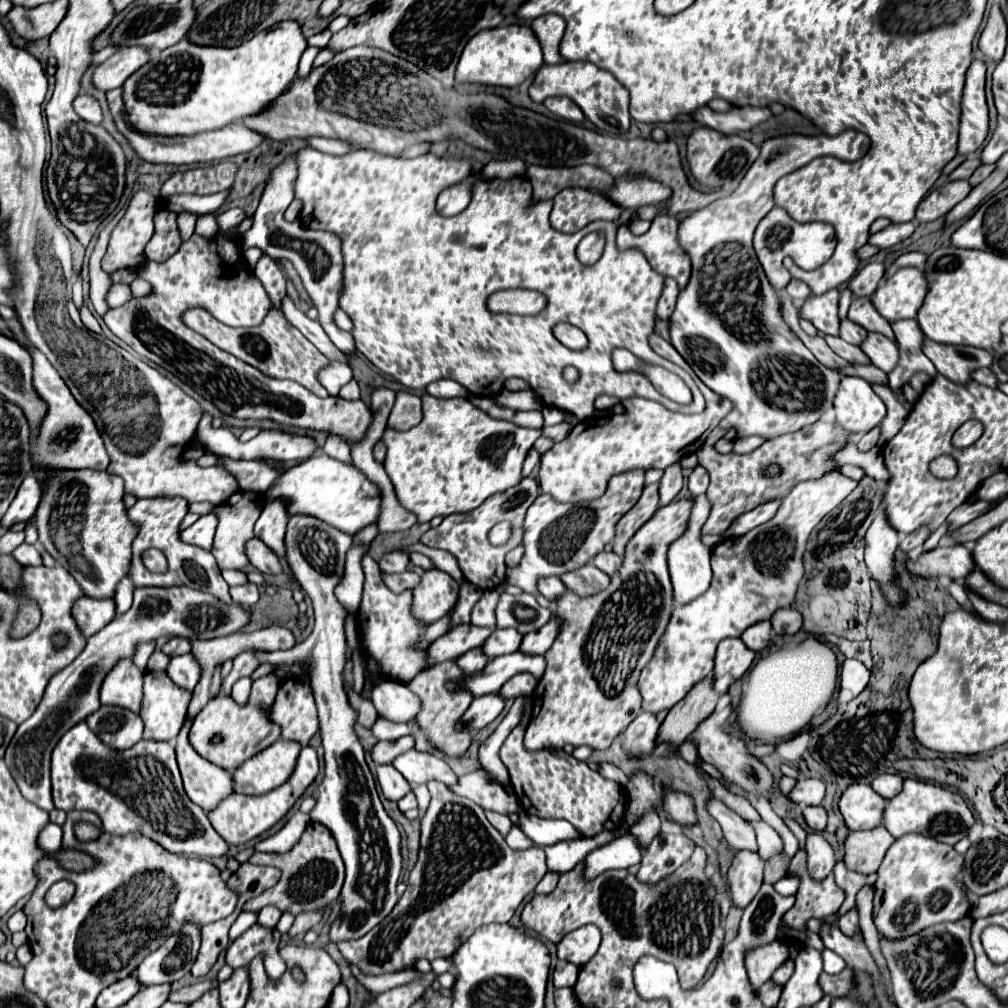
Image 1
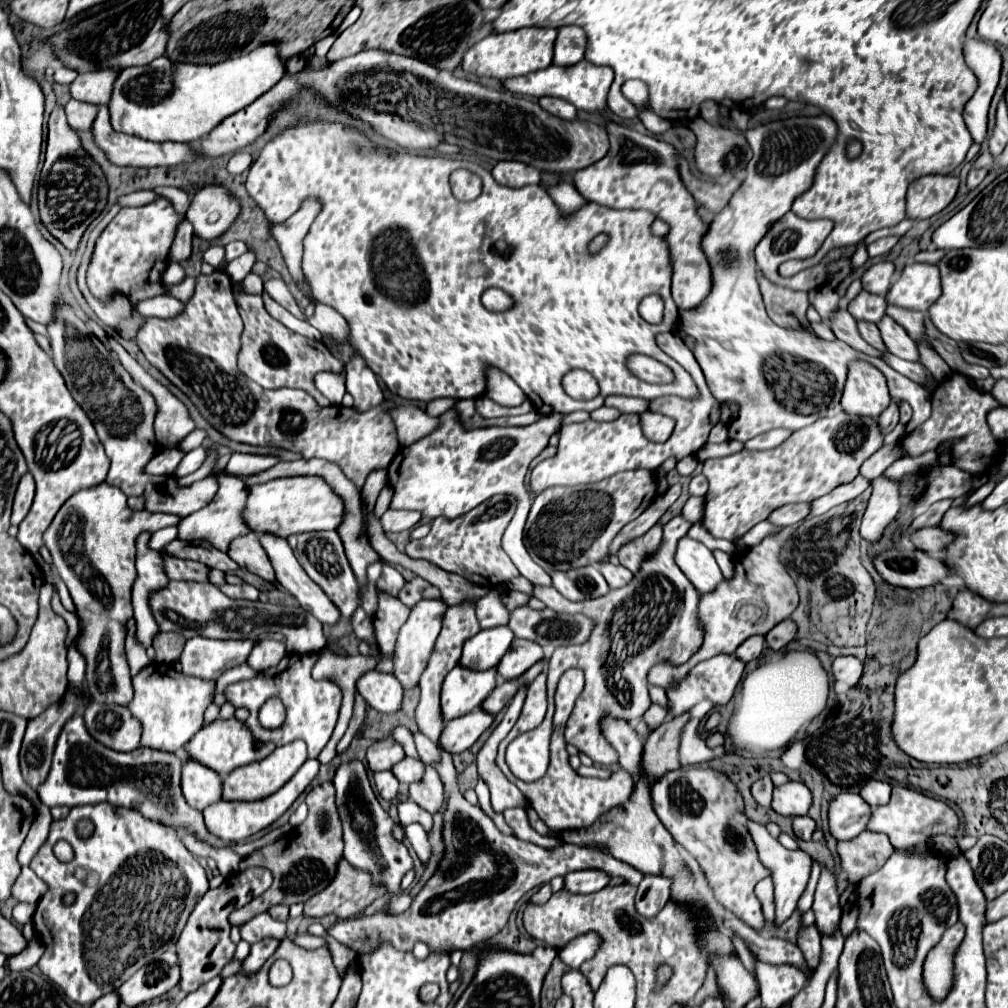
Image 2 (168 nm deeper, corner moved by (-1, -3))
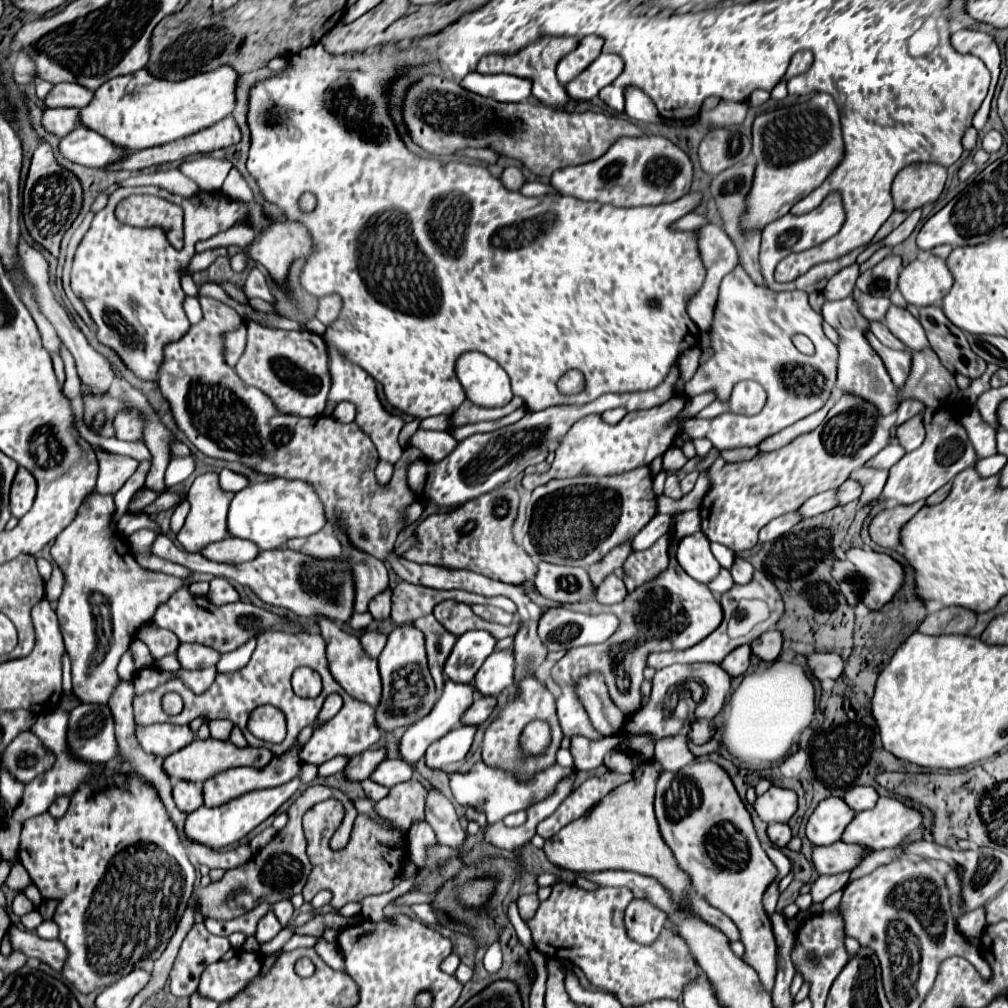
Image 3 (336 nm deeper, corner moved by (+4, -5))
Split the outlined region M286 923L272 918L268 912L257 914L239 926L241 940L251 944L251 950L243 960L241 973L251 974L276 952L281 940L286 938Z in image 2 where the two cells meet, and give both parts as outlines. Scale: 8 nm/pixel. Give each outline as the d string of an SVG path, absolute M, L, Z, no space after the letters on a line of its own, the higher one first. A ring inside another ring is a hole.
M268 912L257 914L246 923L239 926L241 940L249 944L265 940L265 937L272 937L275 940L286 938L286 923L272 918Z
M265 937L265 940L251 944L251 950L243 960L241 973L251 974L260 970L261 965L276 952L277 946L280 946L281 940L275 940L272 937Z

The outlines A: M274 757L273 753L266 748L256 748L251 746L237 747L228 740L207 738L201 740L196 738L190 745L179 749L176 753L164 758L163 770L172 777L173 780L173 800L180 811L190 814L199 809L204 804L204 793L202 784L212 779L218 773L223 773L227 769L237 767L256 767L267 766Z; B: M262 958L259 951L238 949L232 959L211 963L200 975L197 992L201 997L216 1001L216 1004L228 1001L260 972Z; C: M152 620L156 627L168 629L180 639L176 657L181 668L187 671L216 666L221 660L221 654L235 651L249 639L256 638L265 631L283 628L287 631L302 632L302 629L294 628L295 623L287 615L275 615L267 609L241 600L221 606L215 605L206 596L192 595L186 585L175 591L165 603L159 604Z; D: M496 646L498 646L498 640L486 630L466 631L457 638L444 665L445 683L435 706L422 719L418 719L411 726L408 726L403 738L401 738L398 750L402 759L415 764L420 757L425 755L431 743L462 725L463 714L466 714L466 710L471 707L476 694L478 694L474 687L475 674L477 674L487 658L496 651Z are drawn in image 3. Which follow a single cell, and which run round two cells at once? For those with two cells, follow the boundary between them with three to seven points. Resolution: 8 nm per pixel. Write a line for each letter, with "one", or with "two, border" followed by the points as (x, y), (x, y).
A: two, border (173, 781), (176, 779), (186, 779), (201, 784)
B: one
C: two, border (180, 642), (201, 642), (212, 646), (221, 653)
D: two, border (445, 677), (449, 677), (456, 682), (469, 682), (473, 684)

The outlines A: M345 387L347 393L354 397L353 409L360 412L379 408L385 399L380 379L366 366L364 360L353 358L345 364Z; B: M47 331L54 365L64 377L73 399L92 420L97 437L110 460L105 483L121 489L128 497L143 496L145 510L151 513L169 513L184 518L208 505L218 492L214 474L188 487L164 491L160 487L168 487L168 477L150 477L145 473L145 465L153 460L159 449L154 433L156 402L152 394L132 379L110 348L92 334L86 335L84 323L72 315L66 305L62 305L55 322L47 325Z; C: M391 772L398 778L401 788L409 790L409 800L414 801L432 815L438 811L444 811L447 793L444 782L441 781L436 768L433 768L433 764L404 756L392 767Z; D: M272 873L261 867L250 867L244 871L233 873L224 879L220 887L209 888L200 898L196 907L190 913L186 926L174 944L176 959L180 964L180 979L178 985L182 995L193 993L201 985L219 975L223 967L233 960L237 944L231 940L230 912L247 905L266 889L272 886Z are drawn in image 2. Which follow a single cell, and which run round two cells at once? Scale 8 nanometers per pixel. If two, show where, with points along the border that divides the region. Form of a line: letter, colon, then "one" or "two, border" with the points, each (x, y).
A: one
B: one
C: two, border (423, 762), (422, 776), (415, 780), (408, 788)
D: one

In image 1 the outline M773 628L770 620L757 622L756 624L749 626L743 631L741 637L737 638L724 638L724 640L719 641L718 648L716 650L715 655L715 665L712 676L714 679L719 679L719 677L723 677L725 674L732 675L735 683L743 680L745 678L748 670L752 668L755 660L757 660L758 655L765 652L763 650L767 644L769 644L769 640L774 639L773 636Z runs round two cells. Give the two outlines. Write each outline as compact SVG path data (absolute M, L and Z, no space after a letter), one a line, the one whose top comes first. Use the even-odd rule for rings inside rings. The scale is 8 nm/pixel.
M770 620L761 621L746 628L743 634L741 634L741 641L745 642L748 649L753 650L753 652L759 655L765 652L760 652L760 650L763 650L769 644L769 640L771 638L774 639L773 633Z
M741 637L724 638L719 641L715 655L715 665L712 676L719 679L725 674L732 675L735 683L745 678L748 670L752 668L758 654L748 649L745 642L741 641Z

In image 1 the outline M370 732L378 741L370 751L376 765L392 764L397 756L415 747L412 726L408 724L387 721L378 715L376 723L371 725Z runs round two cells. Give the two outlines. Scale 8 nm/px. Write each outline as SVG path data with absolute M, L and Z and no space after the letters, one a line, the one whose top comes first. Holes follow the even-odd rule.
M378 715L376 723L371 725L370 732L377 738L377 741L398 740L398 738L412 733L412 726L387 721L386 718Z
M412 733L398 738L398 740L378 741L370 751L376 765L392 764L400 754L415 747L415 738Z

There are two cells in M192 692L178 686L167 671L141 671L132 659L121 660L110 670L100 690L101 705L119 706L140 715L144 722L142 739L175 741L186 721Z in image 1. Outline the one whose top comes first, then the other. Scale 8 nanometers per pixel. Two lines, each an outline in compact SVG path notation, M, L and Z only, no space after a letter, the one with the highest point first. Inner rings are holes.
M132 659L121 660L104 679L100 690L101 705L119 706L140 715L145 673Z
M146 671L143 685L143 701L140 710L140 718L144 722L142 739L156 741L175 741L176 736L186 721L188 705L192 692L178 686L167 671Z

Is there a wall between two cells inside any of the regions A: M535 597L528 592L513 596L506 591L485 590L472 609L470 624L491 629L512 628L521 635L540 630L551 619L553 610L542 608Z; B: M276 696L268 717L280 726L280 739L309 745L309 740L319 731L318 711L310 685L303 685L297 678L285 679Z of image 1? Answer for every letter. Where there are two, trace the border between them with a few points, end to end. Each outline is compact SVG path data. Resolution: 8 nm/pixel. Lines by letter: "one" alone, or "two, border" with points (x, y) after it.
A: two, border (500, 593), (493, 611), (496, 626)
B: one

